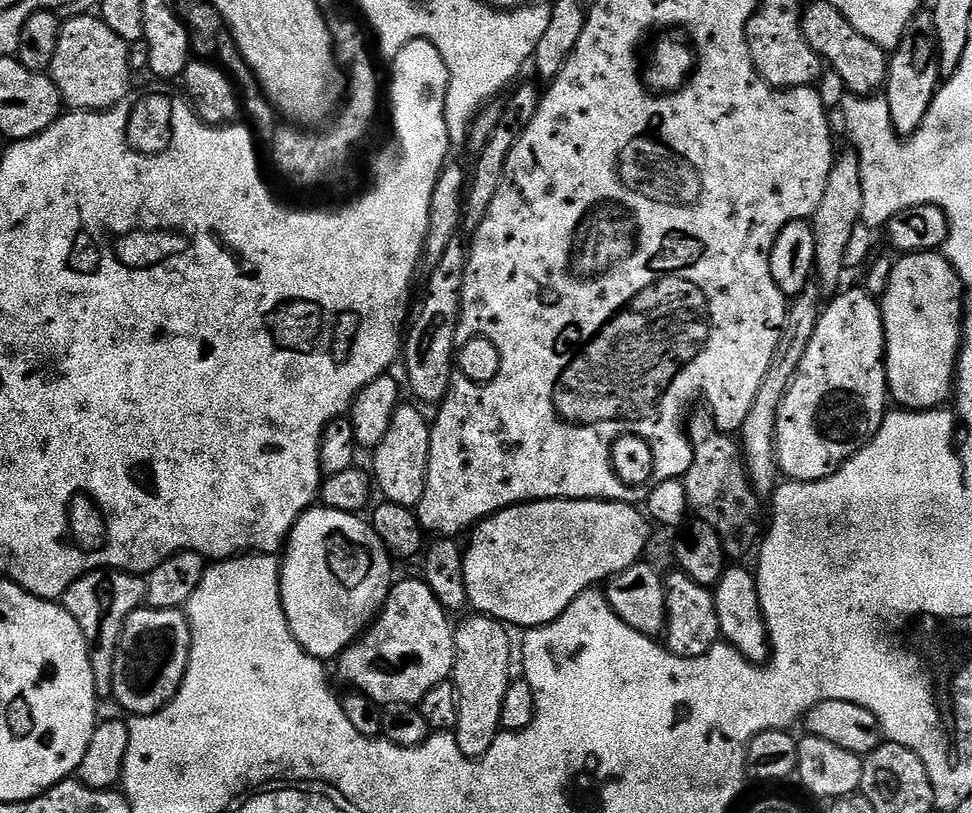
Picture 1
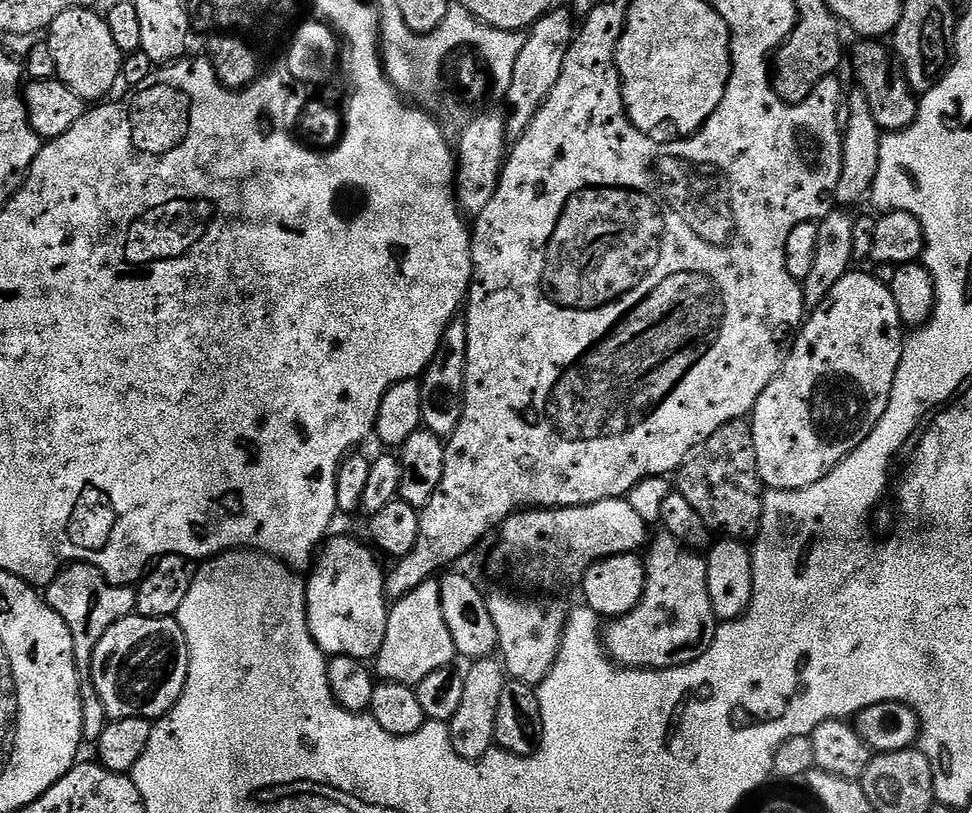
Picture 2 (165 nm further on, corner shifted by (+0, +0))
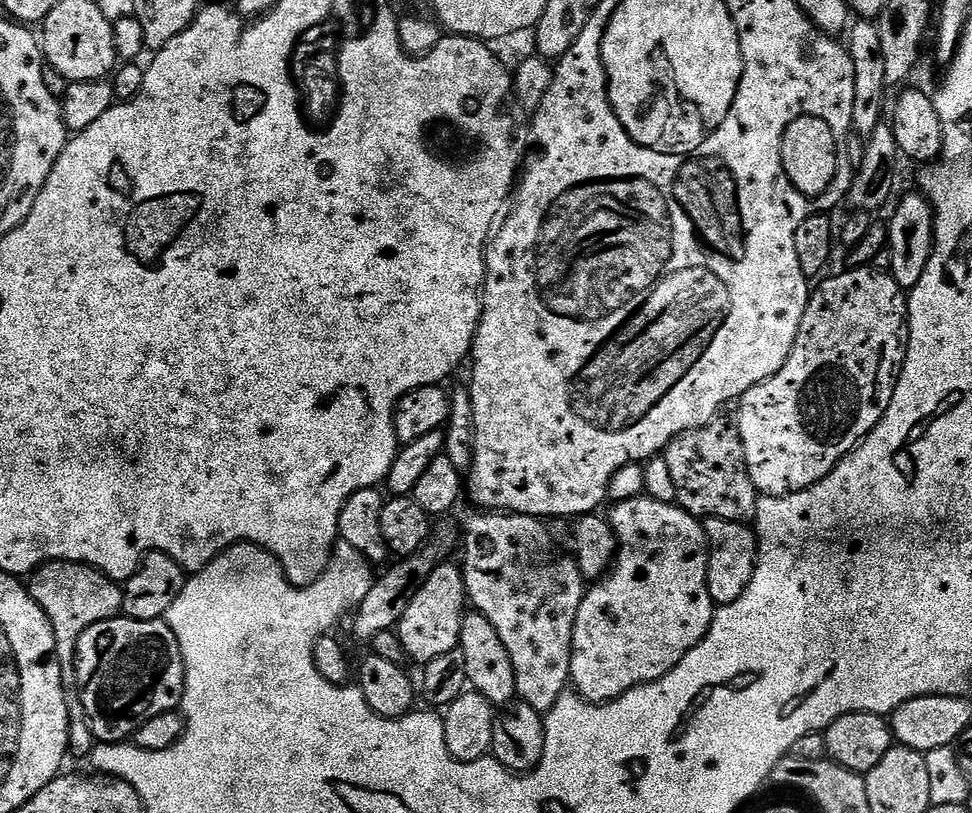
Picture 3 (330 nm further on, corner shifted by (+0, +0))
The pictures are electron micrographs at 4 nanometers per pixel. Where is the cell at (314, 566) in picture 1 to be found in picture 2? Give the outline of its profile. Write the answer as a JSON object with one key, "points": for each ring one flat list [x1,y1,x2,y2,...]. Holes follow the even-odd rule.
{"points":[[335,536,321,547,306,576,304,593,310,634,325,657,349,656,372,662,382,650,382,642,386,642,390,607,384,595,386,572,380,569,377,553,367,543]]}

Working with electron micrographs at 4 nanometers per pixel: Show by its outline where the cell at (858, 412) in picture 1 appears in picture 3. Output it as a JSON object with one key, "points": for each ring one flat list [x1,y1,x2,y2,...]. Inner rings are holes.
{"points":[[869,266,844,270,841,276,832,276,829,280,823,280,819,281,819,283,821,282,820,289,817,292,815,289,809,295,806,314,802,318,802,326,798,330,798,338,794,342,790,358,784,363,782,370,778,370,778,374,774,374,768,380,763,380,758,386,746,390,746,394,738,401,740,413,735,413,734,419,742,434,742,446,746,450,750,478,760,496,788,496,792,492,806,490,830,475,836,469,838,461,853,452,856,445,863,442,872,433,874,426,878,426,882,414,886,414,886,406,890,406,890,398,896,389,896,379,900,376,900,370,904,366,908,335,908,298,905,289,898,286,896,279,887,272,881,272,875,267]]}

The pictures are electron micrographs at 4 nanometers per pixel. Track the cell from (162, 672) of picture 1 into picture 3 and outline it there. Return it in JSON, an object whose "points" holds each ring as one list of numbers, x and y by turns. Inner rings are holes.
{"points":[[120,614,90,626,78,638,76,687,93,741,101,744,131,741,150,718,177,711,184,703,184,659,167,619,131,620]]}

